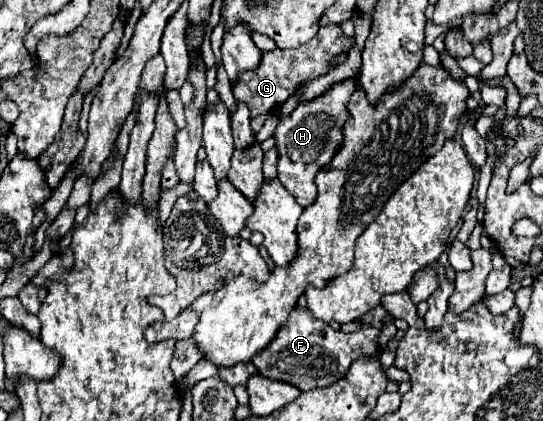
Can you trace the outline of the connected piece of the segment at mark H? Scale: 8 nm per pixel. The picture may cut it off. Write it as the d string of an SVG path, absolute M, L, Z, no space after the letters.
M352 79L336 83L322 97L300 103L292 115L282 117L276 127L276 149L278 149L278 179L294 195L296 203L306 207L314 203L316 173L332 161L338 145L342 143L342 125L346 123L346 103L350 95L358 89Z

